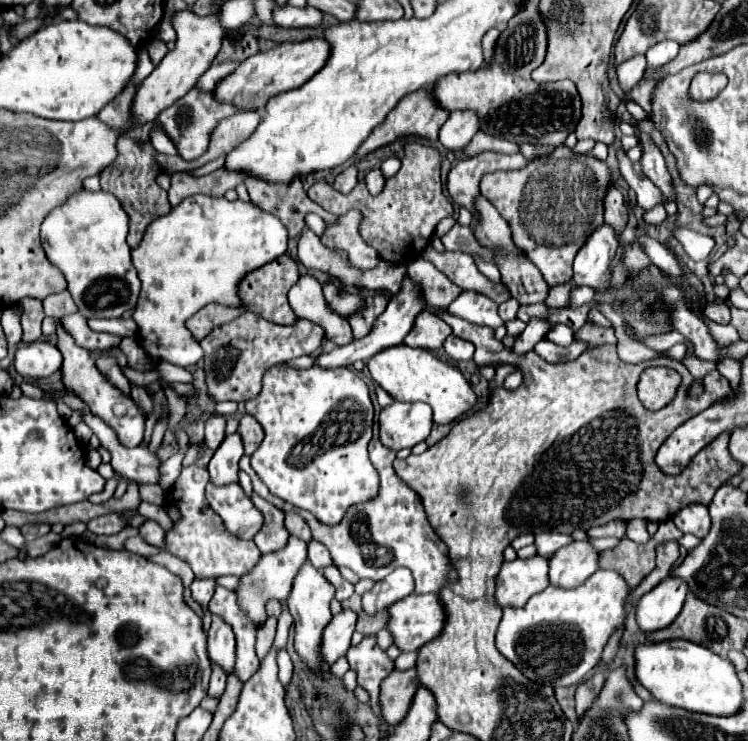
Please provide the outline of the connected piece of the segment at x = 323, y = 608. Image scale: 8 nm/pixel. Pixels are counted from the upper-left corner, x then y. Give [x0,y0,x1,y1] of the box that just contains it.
[288,561,334,669]

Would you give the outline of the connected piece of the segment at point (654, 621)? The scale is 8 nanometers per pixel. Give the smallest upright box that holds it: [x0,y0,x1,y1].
[636,577,688,633]

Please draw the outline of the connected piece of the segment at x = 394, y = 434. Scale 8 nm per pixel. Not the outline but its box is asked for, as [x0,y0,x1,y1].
[380,403,434,451]

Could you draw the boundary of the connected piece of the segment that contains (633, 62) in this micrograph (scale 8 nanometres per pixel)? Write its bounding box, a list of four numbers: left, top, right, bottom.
[616,55,647,93]

